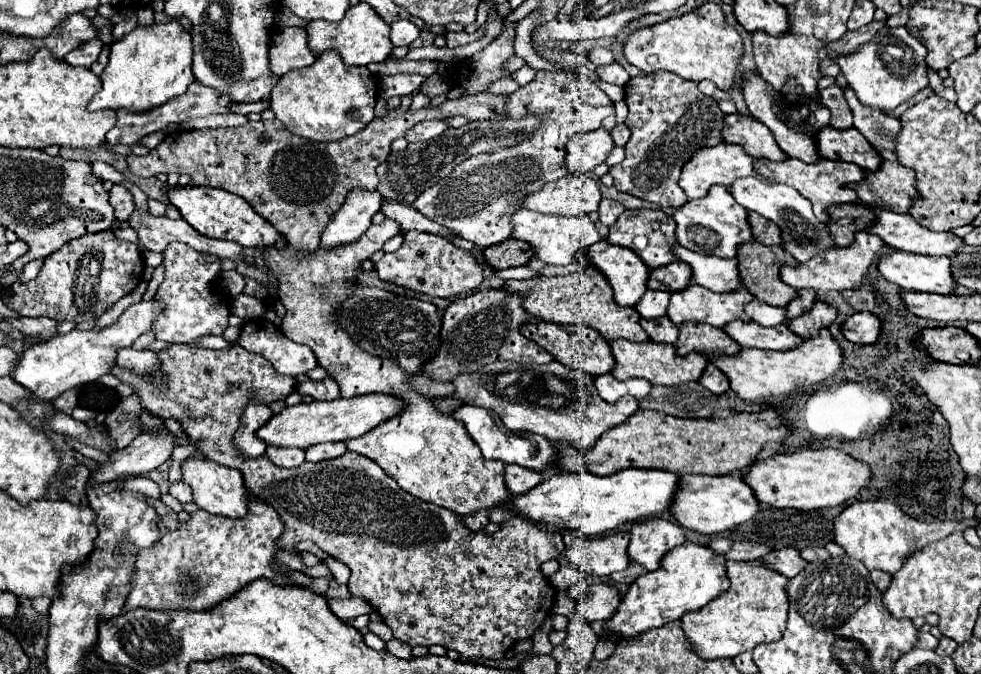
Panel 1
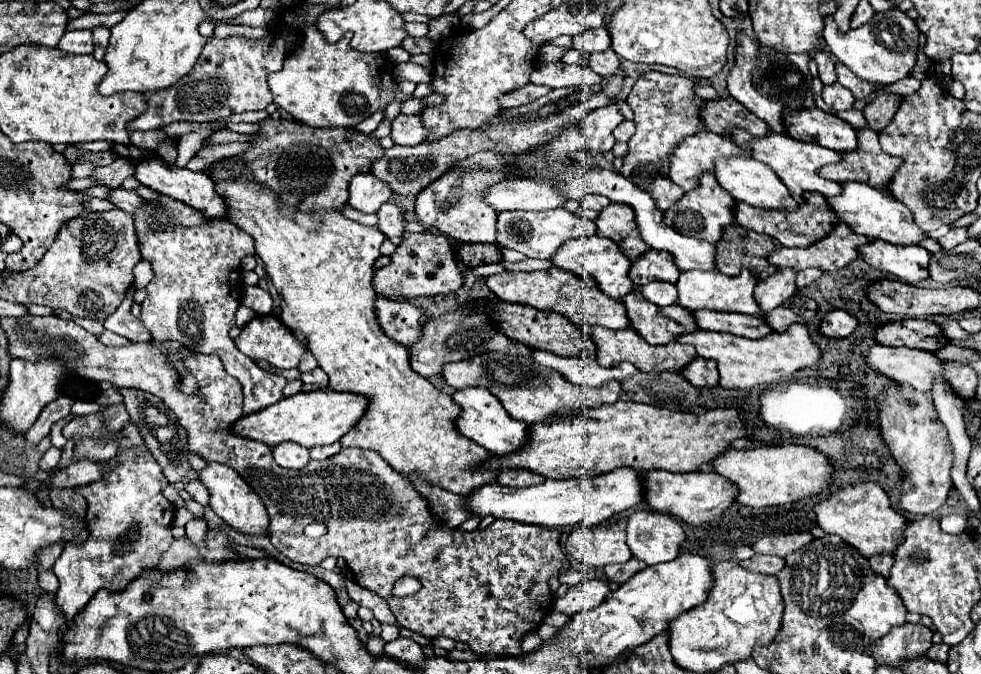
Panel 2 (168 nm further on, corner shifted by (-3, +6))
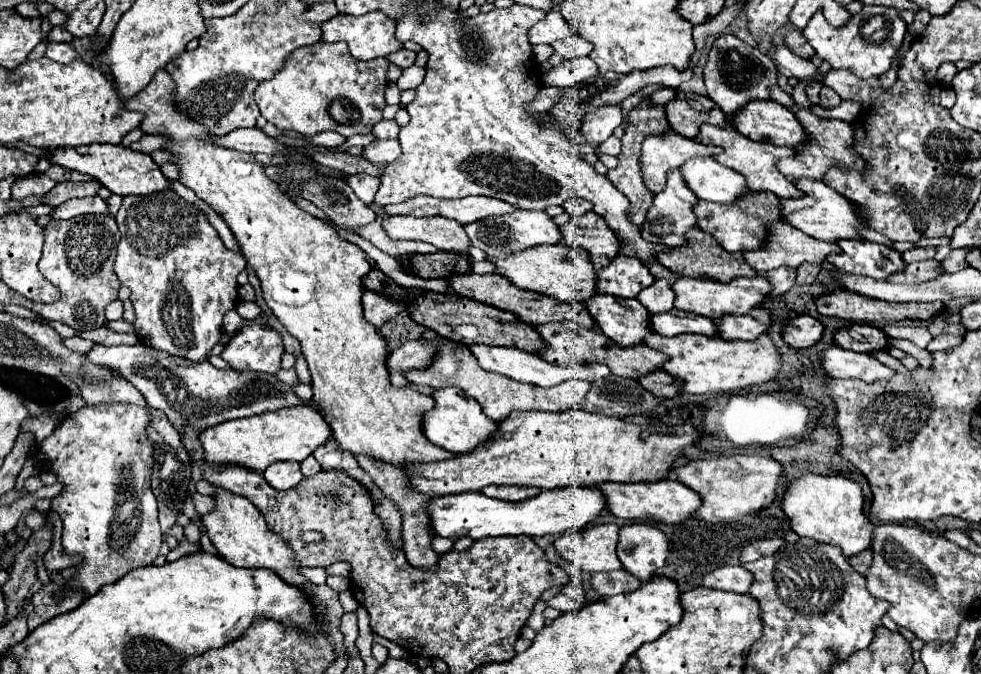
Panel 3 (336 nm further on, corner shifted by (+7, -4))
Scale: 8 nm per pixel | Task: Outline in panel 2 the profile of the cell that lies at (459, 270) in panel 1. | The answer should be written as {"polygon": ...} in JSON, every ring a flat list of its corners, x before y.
{"polygon":[[405,232,403,242,397,246,395,254,391,256,391,264,377,270,373,278,375,294,387,300,449,294,461,288,461,284,463,284,463,274,455,260,449,240,443,234,435,236,431,232,423,232,423,234]]}

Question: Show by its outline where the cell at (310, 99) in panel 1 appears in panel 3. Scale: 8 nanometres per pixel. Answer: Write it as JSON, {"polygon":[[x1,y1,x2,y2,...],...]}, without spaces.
{"polygon":[[317,42,311,46,297,48,281,70,271,80,259,82,255,90,255,102,267,122,275,124,279,130,293,130,303,136,311,136,323,130,335,130,341,136,349,138,353,134,369,134,371,128,383,118,381,112,385,108,385,88,387,88,387,68,389,62,385,58,375,60,353,60,345,42]]}

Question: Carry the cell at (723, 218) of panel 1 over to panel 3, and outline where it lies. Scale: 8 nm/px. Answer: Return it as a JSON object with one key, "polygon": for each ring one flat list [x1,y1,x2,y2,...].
{"polygon":[[669,170,667,174,667,186,663,192,659,192,653,198,653,206,647,212,647,220,641,226,641,236,649,242,665,244,671,248,677,248,685,244,685,234,697,226,697,216,693,216,693,206,699,202,699,198,685,186,685,180,681,178,679,170]]}

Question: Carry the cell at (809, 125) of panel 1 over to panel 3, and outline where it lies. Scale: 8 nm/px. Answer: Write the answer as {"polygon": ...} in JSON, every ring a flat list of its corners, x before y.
{"polygon":[[723,34,713,42,713,48,707,58,707,66,703,68,703,76,705,76,707,96,727,116,733,116,751,100,771,100,769,90,771,86,777,86,779,68,769,56,761,54,759,48,749,46,747,42,739,40,733,34]]}

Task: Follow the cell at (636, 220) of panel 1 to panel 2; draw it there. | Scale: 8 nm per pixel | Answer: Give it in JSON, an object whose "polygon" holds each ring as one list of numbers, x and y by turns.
{"polygon":[[609,204,599,212,595,220,597,236,609,238,619,244,621,252,631,260,647,252,647,246,643,244,643,240,639,240,639,232,635,232,633,216,635,214,625,204]]}

